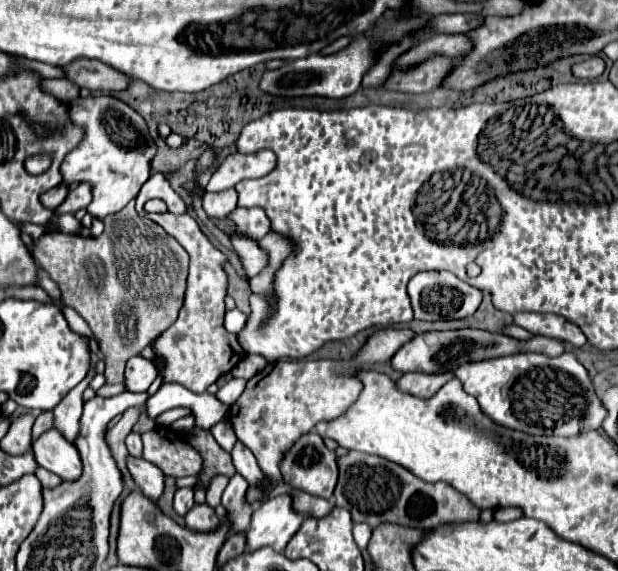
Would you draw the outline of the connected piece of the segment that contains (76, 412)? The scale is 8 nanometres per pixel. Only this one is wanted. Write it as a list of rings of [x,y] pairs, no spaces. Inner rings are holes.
[[[90,350],[90,370],[84,382],[78,384],[74,390],[68,392],[68,396],[54,408],[54,426],[64,432],[64,436],[74,444],[80,432],[80,414],[82,414],[82,392],[87,388],[96,375],[94,366],[98,362],[98,356]]]

